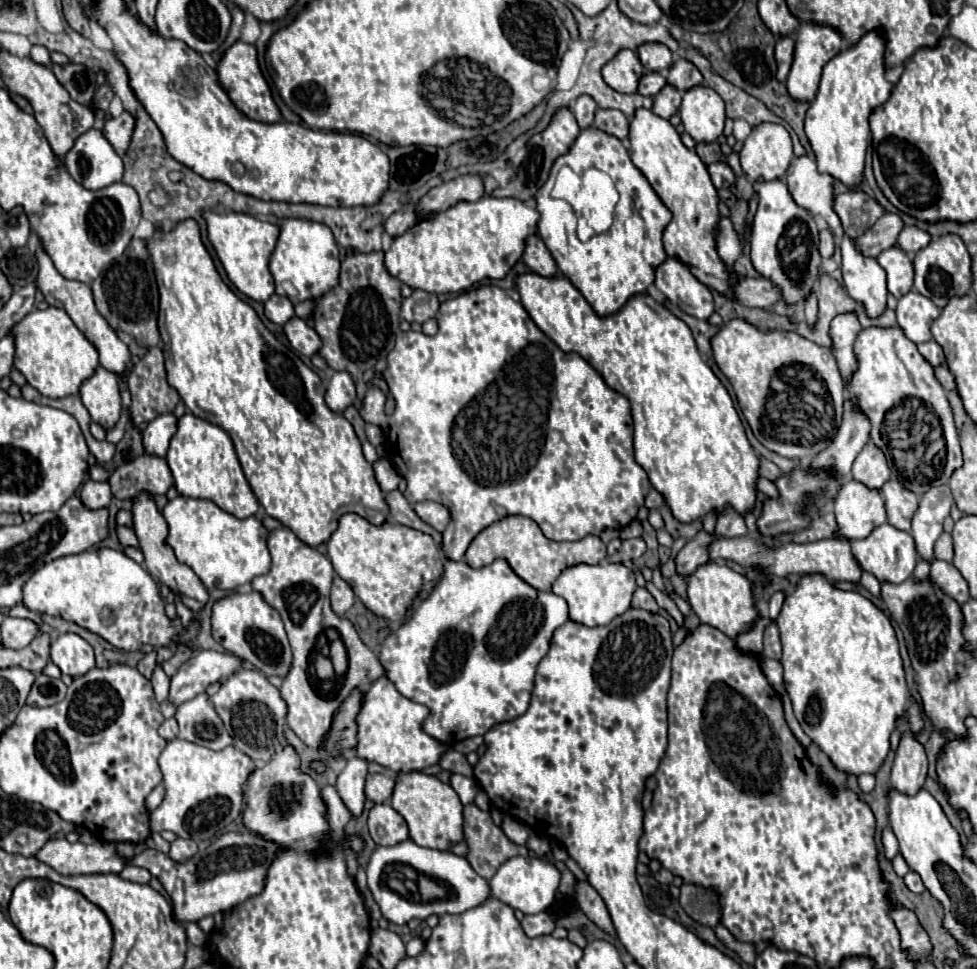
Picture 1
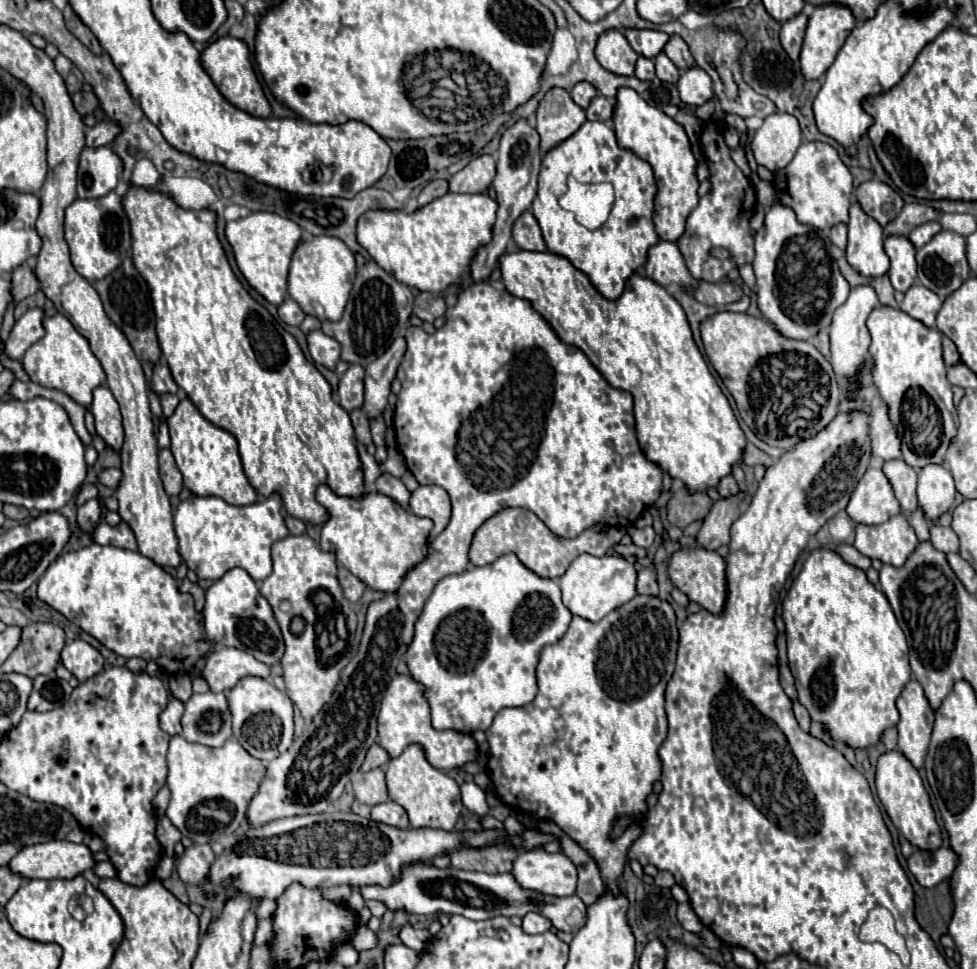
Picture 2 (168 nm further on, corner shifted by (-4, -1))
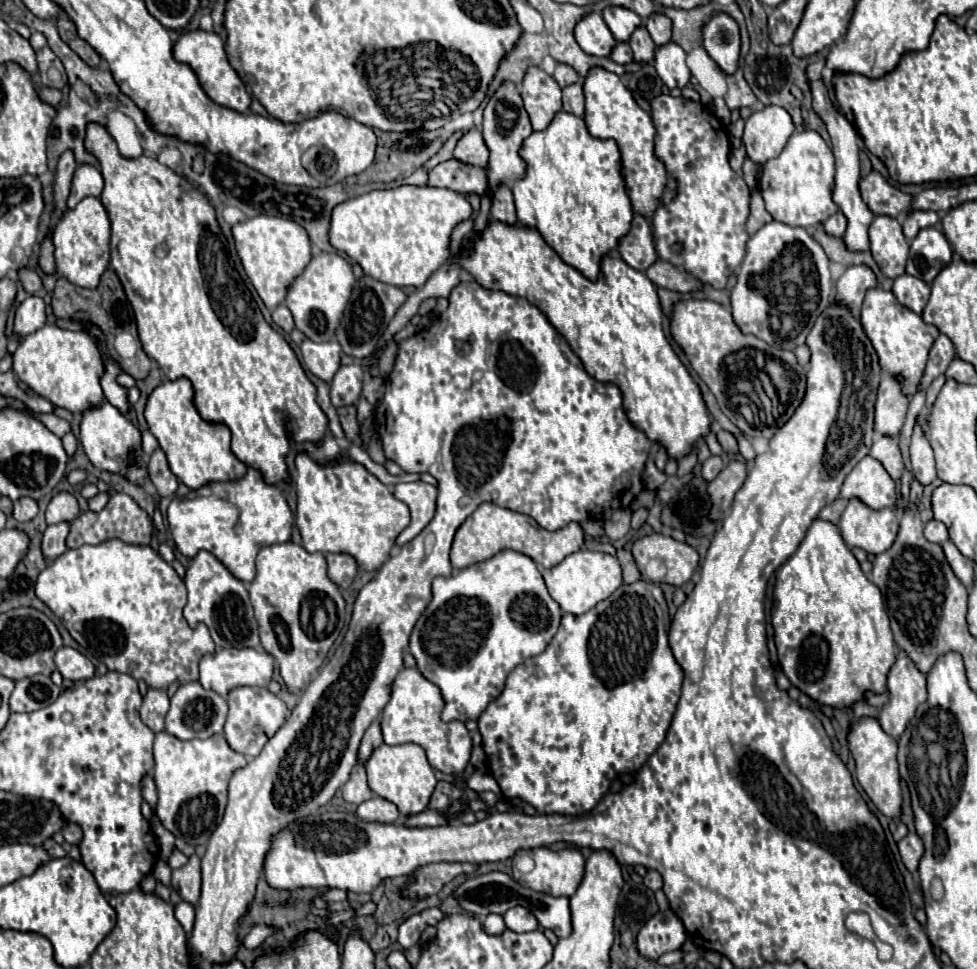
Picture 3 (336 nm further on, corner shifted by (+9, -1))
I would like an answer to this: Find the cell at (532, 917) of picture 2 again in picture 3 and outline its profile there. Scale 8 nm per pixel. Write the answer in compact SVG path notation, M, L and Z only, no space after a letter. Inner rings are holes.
M512 907L504 913L504 921L506 921L506 927L516 931L516 933L526 933L526 931L534 931L538 929L538 921L536 917L526 911L524 907Z

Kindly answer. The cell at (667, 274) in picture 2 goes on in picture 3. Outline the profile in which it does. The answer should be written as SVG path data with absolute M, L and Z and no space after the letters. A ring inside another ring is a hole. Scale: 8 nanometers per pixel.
M634 215L632 229L620 241L618 253L636 271L646 271L652 263L656 263L658 255L656 255L656 247L654 247L652 227L646 219L642 219L640 215Z

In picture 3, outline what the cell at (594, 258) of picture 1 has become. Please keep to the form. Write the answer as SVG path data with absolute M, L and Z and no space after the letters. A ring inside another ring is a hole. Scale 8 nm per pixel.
M560 111L544 131L524 141L520 155L528 167L526 177L512 187L518 223L536 229L564 263L596 281L602 259L618 249L634 217L618 145L592 137L582 117Z

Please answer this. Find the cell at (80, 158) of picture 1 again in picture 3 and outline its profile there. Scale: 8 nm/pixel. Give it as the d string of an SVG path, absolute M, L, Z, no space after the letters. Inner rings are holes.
M78 165L72 177L72 187L70 187L70 197L68 197L68 207L76 207L84 197L94 195L100 197L102 193L102 175L96 167L92 165Z

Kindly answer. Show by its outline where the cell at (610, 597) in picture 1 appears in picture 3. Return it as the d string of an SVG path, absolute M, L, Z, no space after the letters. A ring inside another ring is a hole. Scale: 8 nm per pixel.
M578 551L568 555L562 563L558 563L552 569L544 569L542 577L546 581L546 587L550 591L550 597L562 607L562 611L572 615L582 615L596 607L596 603L608 599L612 591L616 591L622 585L622 571L616 557L600 551Z

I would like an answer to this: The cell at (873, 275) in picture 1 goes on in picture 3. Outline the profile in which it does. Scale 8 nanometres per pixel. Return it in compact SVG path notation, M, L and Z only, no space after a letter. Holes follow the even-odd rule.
M818 53L818 59L814 63L808 65L808 79L810 79L810 91L812 91L812 97L814 97L814 109L816 113L826 121L826 127L828 127L828 133L830 133L830 139L832 139L832 151L834 151L834 157L836 157L836 185L834 185L834 203L838 205L838 209L844 213L844 217L848 219L848 227L846 227L846 233L842 237L844 245L848 251L854 251L854 253L862 253L862 251L868 251L870 249L870 243L868 243L868 227L874 219L874 215L868 211L868 207L864 205L862 197L860 197L860 191L858 191L858 181L860 181L860 161L858 161L858 133L854 129L852 123L846 121L844 115L836 113L832 109L832 101L828 97L828 91L822 83L822 71L824 69L824 53Z

